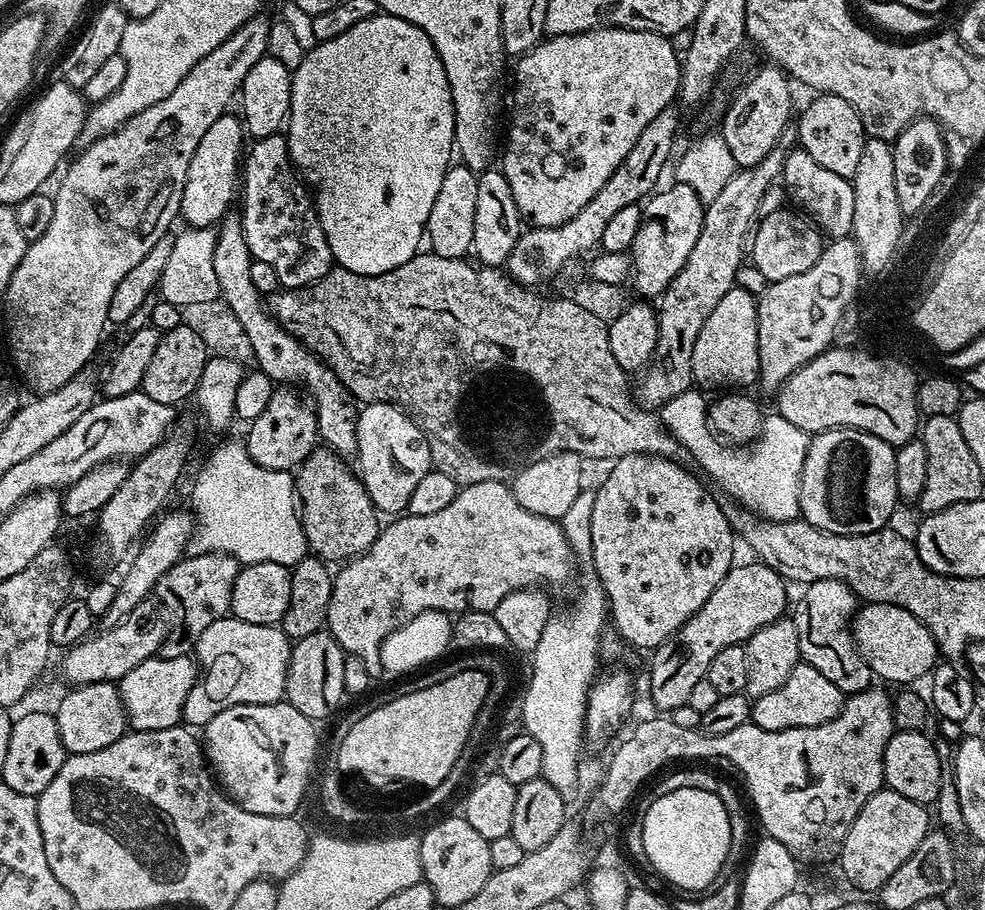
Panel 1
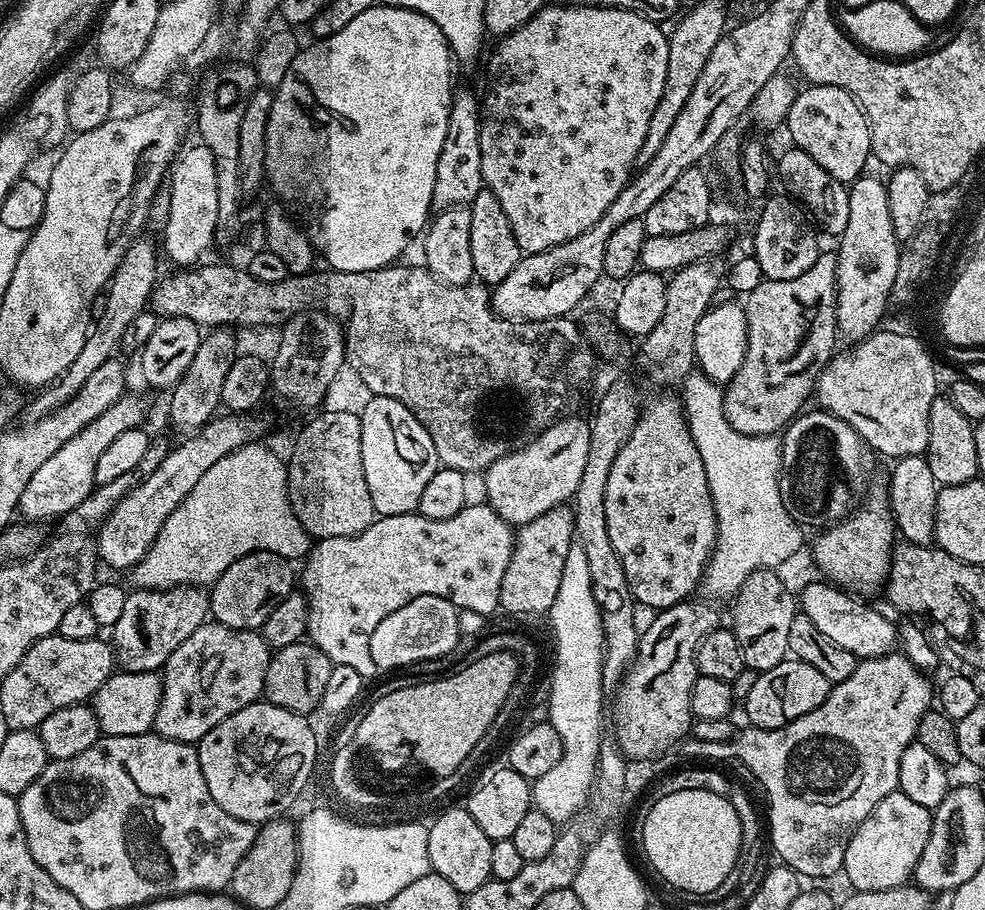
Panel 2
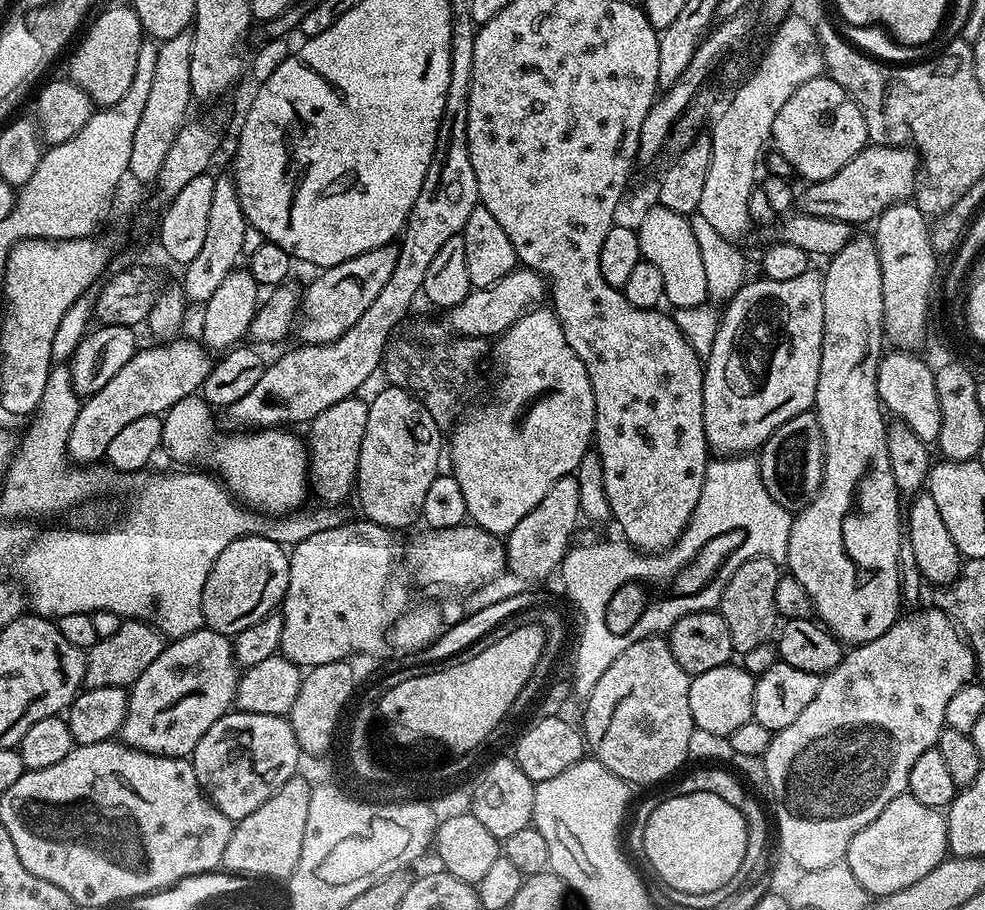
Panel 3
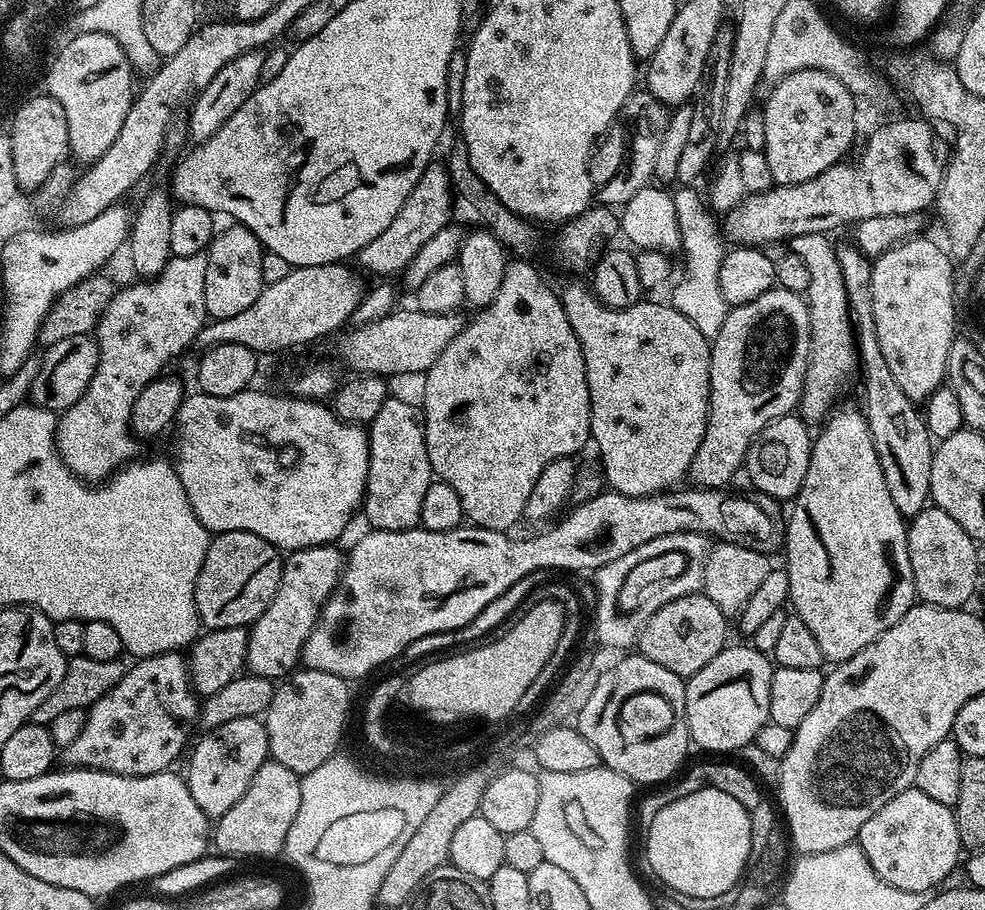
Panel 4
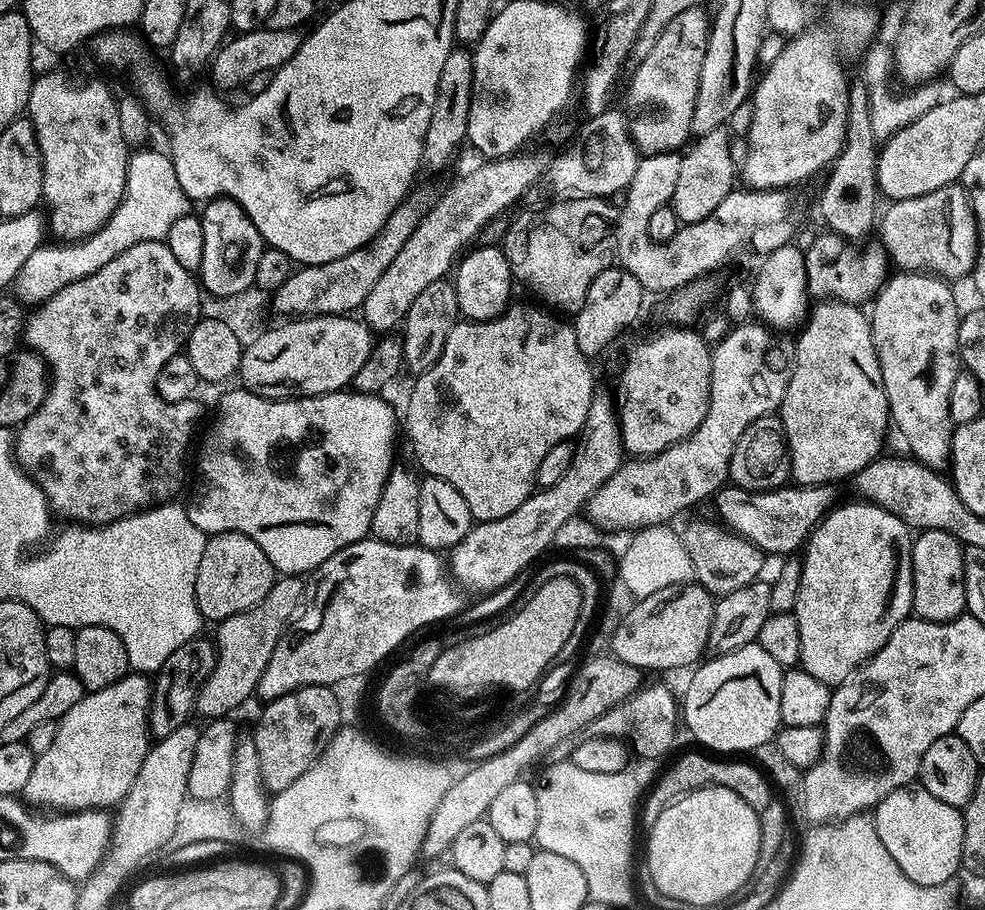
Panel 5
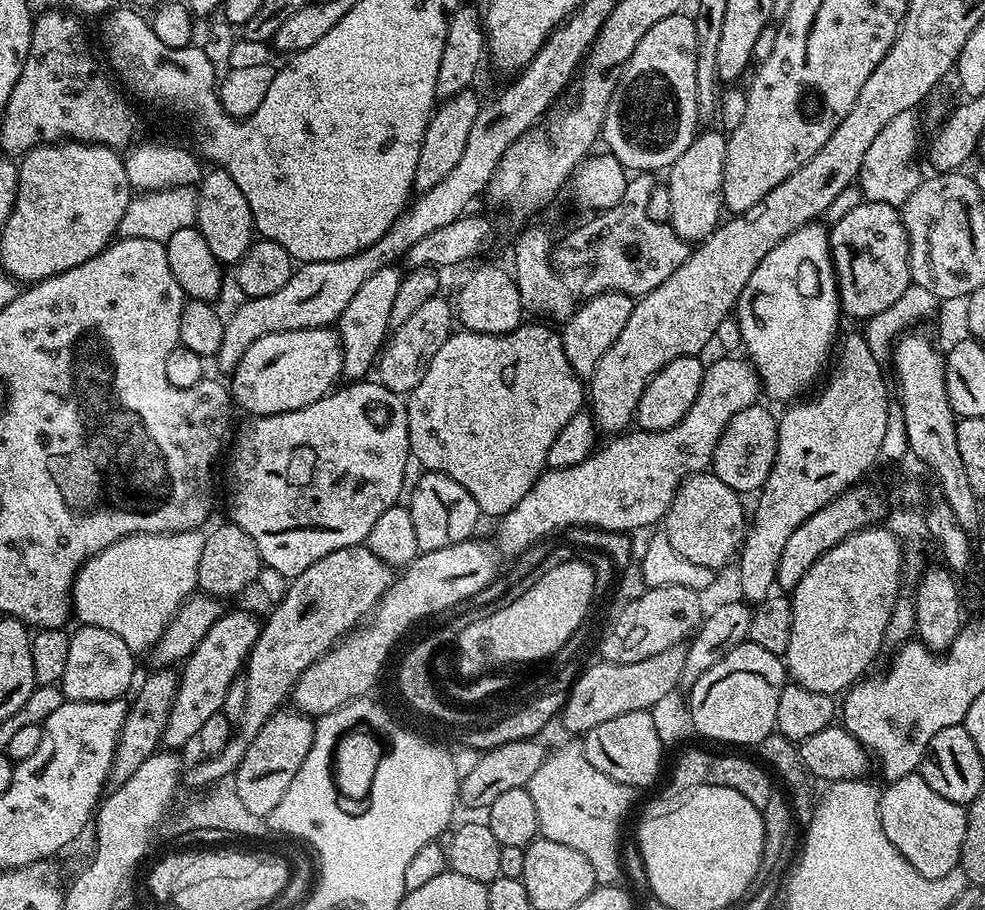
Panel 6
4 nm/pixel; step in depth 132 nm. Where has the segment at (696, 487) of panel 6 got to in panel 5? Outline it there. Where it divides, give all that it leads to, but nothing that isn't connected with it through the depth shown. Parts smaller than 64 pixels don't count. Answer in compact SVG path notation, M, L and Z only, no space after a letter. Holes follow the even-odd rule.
M696 520L684 528L684 548L688 551L690 567L695 579L703 584L713 594L733 592L754 583L764 568L765 553L749 543L736 532L729 532L727 528L708 520Z

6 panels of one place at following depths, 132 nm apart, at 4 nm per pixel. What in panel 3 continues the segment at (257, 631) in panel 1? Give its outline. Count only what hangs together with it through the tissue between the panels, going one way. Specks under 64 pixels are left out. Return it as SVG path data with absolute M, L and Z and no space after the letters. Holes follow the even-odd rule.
M202 627L197 632L175 637L165 643L162 654L142 670L142 678L130 685L128 709L118 736L130 748L140 752L149 752L155 756L191 757L194 746L198 746L202 734L218 722L233 707L236 699L238 665L232 653L229 637L218 634L210 627Z

